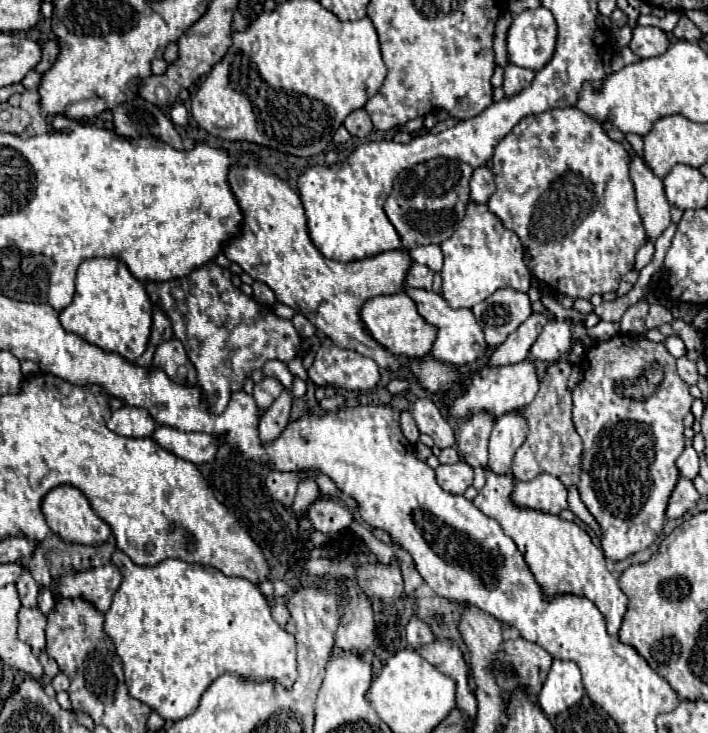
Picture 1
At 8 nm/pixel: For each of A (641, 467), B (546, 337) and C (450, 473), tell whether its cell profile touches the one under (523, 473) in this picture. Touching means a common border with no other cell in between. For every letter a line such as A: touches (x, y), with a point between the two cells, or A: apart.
A: touches (578, 435)
B: touches (558, 360)
C: apart

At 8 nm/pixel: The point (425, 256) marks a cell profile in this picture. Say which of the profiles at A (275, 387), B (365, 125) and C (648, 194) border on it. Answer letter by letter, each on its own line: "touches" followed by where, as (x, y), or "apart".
A: apart
B: apart
C: apart

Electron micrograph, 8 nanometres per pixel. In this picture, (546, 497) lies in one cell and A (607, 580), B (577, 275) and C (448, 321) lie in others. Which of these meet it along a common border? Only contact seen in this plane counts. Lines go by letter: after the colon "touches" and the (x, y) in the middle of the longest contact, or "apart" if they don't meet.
A: touches (528, 507)
B: apart
C: apart

